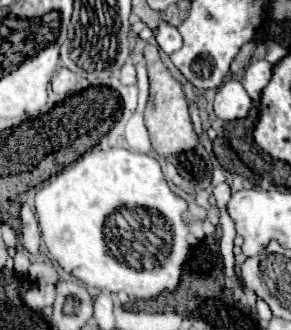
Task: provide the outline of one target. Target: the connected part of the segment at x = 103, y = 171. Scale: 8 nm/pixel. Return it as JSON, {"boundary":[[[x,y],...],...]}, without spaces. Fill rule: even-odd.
{"boundary":[[[122,147],[86,151],[72,165],[52,175],[36,193],[36,217],[50,257],[88,287],[110,293],[124,291],[138,299],[152,299],[162,291],[174,291],[178,287],[182,263],[190,255],[190,231],[182,219],[184,211],[186,201],[172,193],[160,163],[150,155],[132,153]],[[122,207],[156,209],[160,217],[172,221],[172,233],[176,233],[180,245],[172,245],[172,261],[156,273],[156,281],[136,281],[136,273],[128,269],[128,253],[116,253],[116,241],[108,245],[108,225],[112,225],[112,217],[122,217],[118,213]]]}

